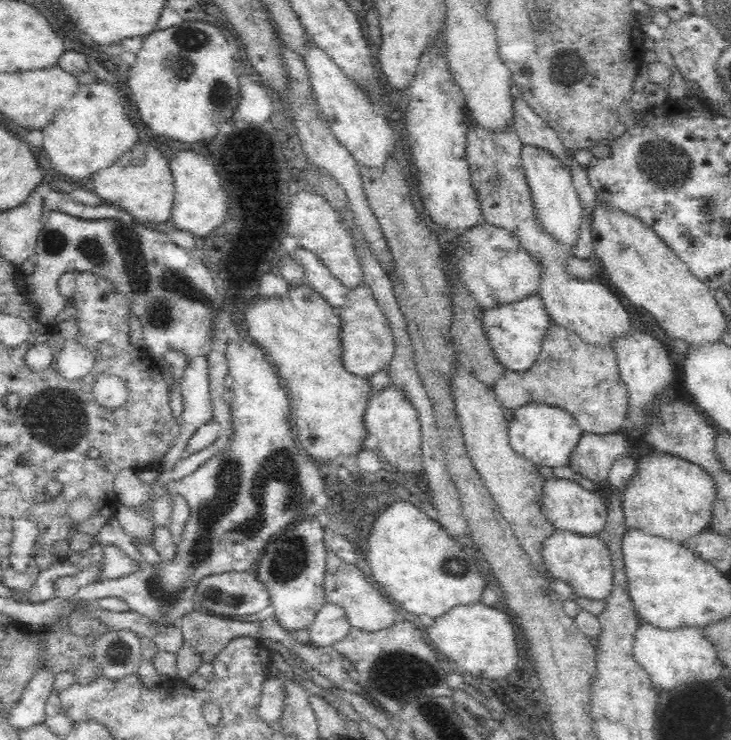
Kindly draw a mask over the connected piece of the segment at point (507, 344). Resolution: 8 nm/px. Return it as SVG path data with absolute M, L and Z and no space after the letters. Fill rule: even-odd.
M530 294L524 300L502 304L494 310L484 310L480 328L482 328L482 334L486 336L488 348L496 362L510 372L524 372L526 368L530 368L530 364L536 360L540 352L540 340L548 320L552 318L544 312L544 308L540 306L540 300L536 300L536 296Z

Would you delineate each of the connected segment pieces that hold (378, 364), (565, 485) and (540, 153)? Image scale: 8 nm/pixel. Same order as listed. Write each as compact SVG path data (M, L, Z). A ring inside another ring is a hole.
M356 286L348 292L346 304L338 308L338 344L340 344L340 356L338 362L342 364L342 370L350 376L358 378L372 378L376 372L384 370L388 360L394 356L394 346L390 332L386 328L386 318L370 298L370 288Z
M548 478L540 488L540 510L556 526L556 530L580 532L586 536L598 536L600 528L606 524L606 508L598 492L586 490L574 480L568 478Z
M522 144L520 154L522 154L522 166L530 180L530 188L534 192L538 222L546 226L546 232L552 232L560 240L576 242L582 226L582 218L580 218L582 208L580 208L580 198L576 194L576 188L572 186L570 168L550 148L542 148L540 144Z

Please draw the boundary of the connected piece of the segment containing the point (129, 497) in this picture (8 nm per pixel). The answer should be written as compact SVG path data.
M122 470L116 476L114 482L114 492L118 496L118 504L124 506L144 506L144 502L152 496L152 486L154 484L144 484L136 470Z

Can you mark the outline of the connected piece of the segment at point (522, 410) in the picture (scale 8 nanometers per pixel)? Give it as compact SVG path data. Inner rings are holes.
M530 400L528 404L514 408L512 420L508 422L508 440L510 440L512 450L518 456L530 460L532 464L546 466L546 468L566 466L570 452L576 448L582 436L584 432L580 430L578 422L570 416L568 410L546 404L546 402L538 402L538 400Z

